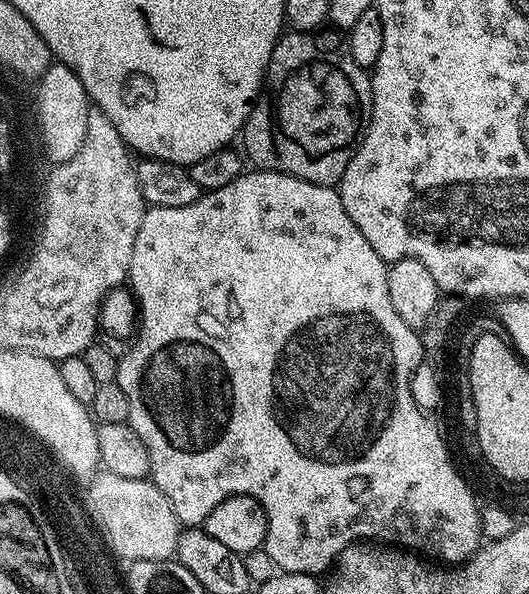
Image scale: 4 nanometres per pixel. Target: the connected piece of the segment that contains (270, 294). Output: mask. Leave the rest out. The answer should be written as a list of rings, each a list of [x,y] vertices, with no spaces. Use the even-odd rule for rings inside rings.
[[[246,170],[241,176],[228,182],[228,186],[220,186],[220,190],[202,192],[198,200],[188,202],[188,206],[147,207],[144,218],[140,222],[140,230],[136,230],[136,246],[132,246],[128,284],[138,302],[140,319],[132,343],[125,352],[121,353],[116,383],[120,386],[120,390],[124,390],[124,398],[128,398],[129,426],[136,432],[140,442],[144,442],[144,446],[148,450],[149,479],[153,480],[154,485],[161,490],[164,498],[168,498],[179,525],[205,525],[208,514],[212,514],[212,510],[216,506],[220,506],[220,502],[233,496],[251,496],[256,498],[256,502],[260,502],[266,515],[266,543],[264,547],[270,553],[275,569],[282,572],[299,572],[312,577],[317,577],[318,572],[325,573],[338,559],[338,555],[355,542],[385,542],[387,545],[397,546],[399,549],[409,550],[414,554],[421,554],[431,561],[441,562],[446,566],[457,566],[469,560],[478,551],[484,540],[480,504],[474,501],[474,492],[466,485],[465,478],[454,469],[454,464],[450,461],[449,454],[446,453],[446,444],[442,441],[442,432],[438,429],[437,422],[432,417],[426,416],[425,410],[414,402],[414,392],[410,389],[410,375],[413,374],[418,359],[423,359],[424,356],[419,333],[410,328],[404,322],[404,318],[400,318],[400,314],[396,314],[396,310],[392,310],[392,298],[388,298],[387,261],[382,260],[380,254],[376,254],[376,250],[372,250],[372,246],[368,246],[368,242],[364,238],[364,234],[360,234],[356,222],[352,222],[352,218],[348,218],[342,205],[342,199],[338,197],[337,191],[333,187],[313,184],[307,180],[297,180],[295,176],[286,176],[282,172]]]

